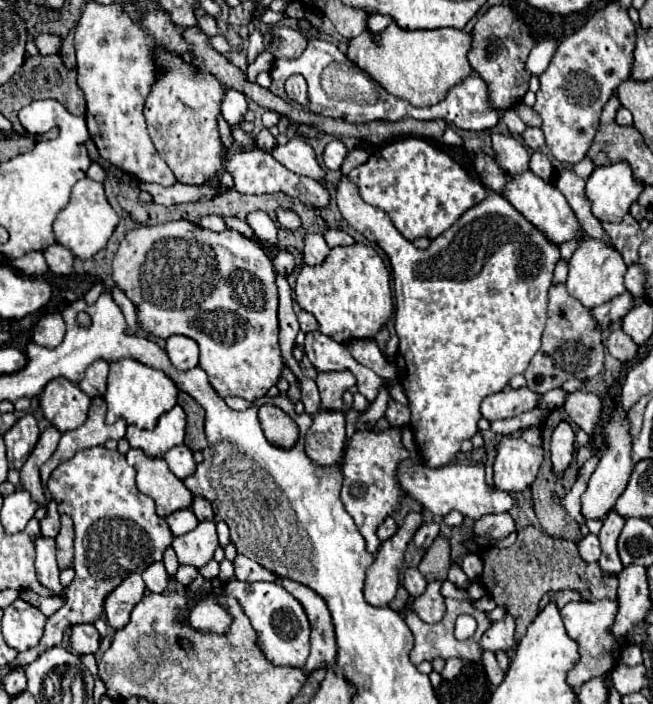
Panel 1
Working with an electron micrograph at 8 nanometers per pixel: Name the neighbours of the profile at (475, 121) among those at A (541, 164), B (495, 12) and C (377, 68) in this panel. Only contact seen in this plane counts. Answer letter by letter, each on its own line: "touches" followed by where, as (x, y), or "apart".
A: apart
B: touches (488, 91)
C: touches (445, 94)

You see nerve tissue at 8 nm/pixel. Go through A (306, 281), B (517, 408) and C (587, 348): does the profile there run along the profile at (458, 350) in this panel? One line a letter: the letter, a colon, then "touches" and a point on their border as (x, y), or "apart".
A: touches (392, 294)
B: touches (489, 395)
C: touches (543, 328)

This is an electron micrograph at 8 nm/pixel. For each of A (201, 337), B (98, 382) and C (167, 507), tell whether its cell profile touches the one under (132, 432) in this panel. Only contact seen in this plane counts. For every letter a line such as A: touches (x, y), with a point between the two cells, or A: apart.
A: apart
B: apart
C: touches (145, 452)

